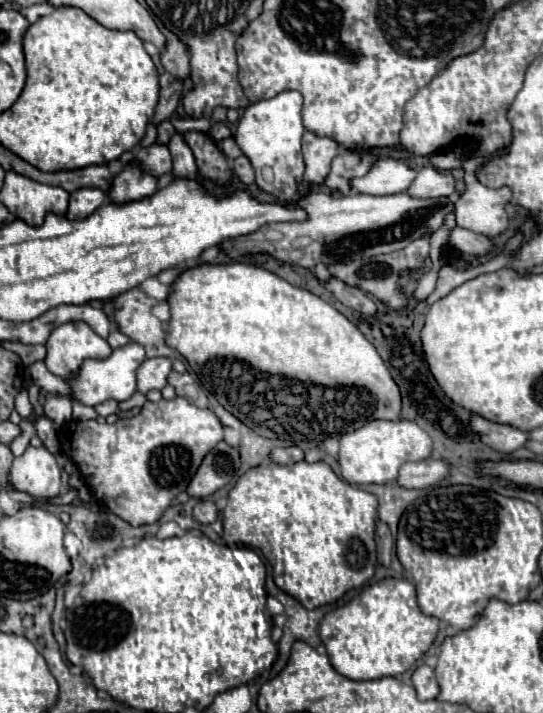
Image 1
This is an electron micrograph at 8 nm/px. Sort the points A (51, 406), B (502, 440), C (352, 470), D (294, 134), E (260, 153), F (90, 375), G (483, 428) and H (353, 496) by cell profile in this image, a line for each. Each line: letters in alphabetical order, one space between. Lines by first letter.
A
B G
C
D E
F
H

